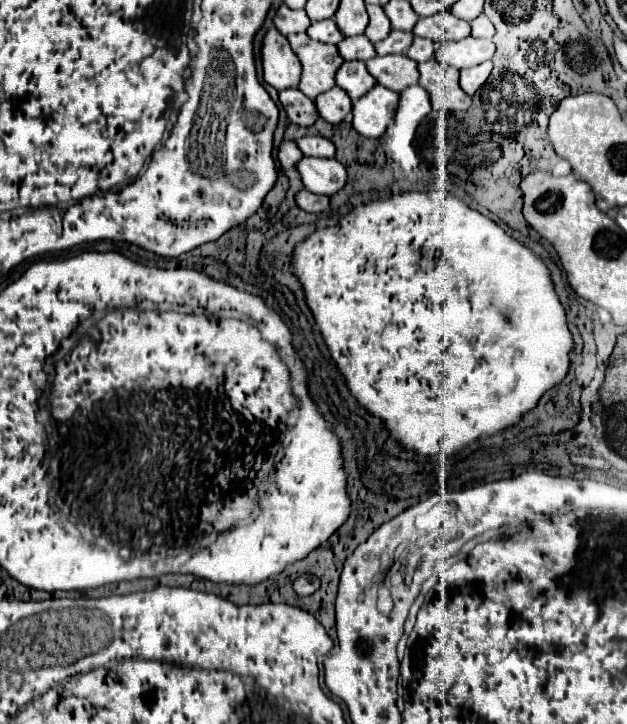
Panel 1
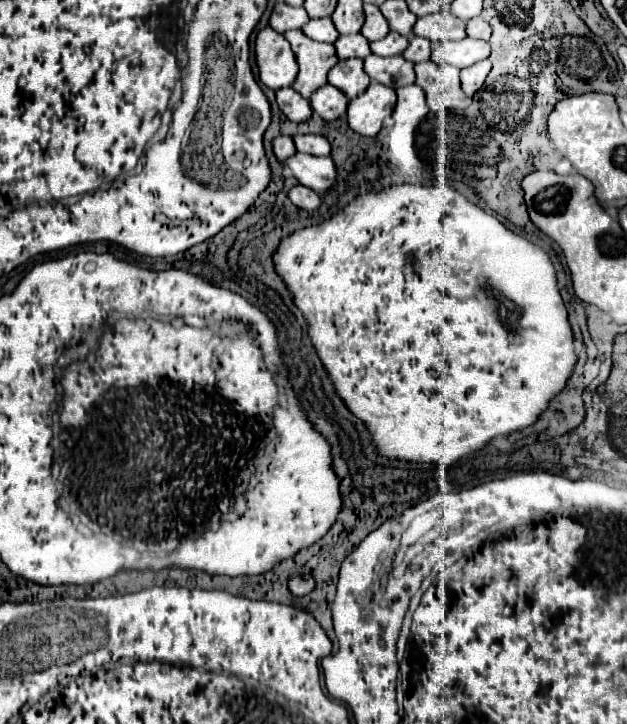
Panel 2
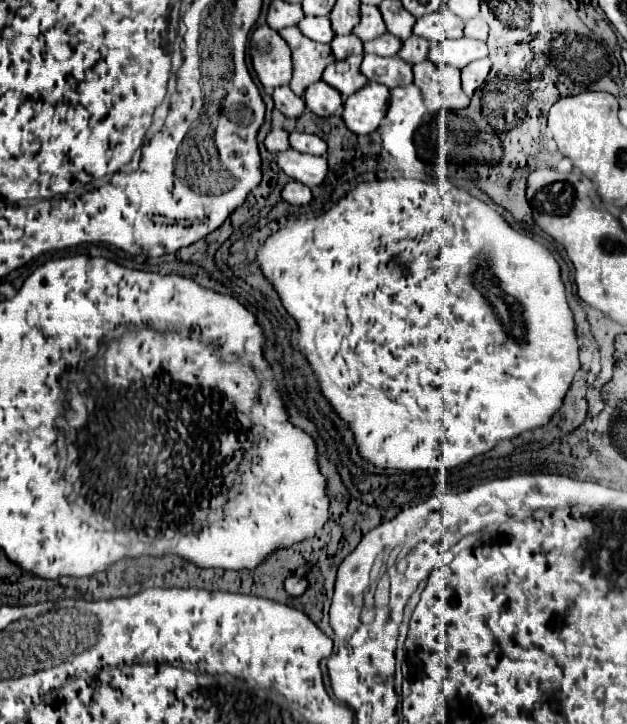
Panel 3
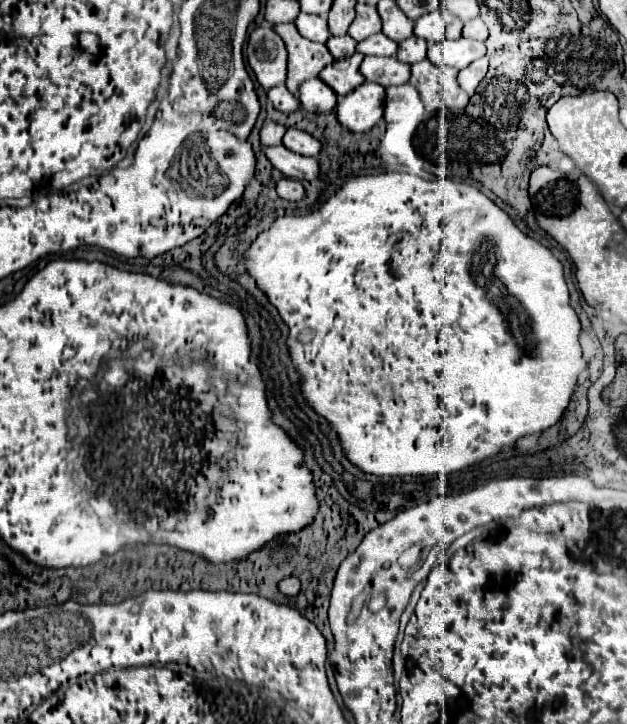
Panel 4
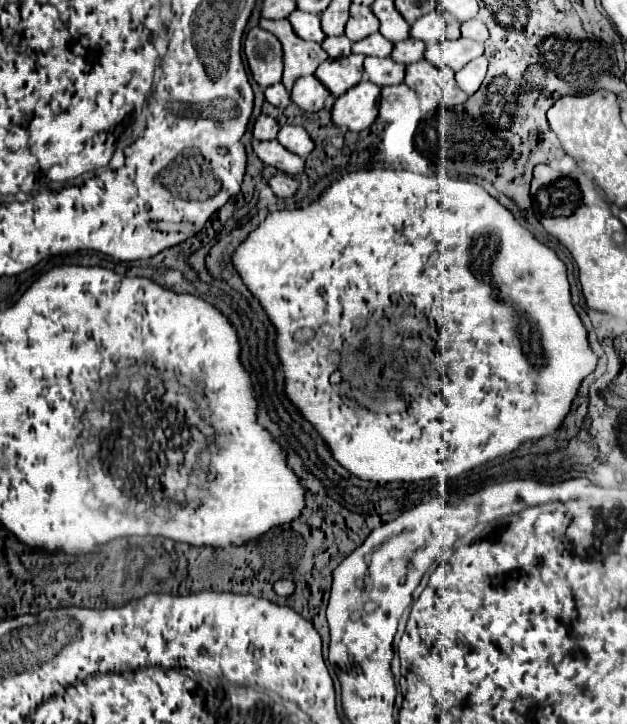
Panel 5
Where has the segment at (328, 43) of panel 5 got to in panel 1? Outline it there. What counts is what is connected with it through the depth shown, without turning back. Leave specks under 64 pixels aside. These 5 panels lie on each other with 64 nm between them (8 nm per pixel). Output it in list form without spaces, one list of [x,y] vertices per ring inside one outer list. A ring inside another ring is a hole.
[[[348,36],[340,40],[338,52],[344,60],[368,60],[376,54],[372,42],[366,36]]]

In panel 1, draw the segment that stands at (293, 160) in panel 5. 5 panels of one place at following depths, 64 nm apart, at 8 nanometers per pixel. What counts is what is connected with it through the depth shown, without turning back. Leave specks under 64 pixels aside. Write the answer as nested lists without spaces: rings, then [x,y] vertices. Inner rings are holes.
[[[302,156],[296,164],[306,190],[314,194],[332,196],[346,184],[346,168],[334,158],[308,158]]]

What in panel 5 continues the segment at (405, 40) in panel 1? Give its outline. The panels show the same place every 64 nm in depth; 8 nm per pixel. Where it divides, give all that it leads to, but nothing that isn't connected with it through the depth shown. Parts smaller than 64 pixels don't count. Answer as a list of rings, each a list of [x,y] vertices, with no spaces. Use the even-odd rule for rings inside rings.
[[[378,32],[352,44],[352,52],[354,54],[364,54],[364,56],[390,56],[392,52],[392,42],[384,40],[384,36],[380,36]]]

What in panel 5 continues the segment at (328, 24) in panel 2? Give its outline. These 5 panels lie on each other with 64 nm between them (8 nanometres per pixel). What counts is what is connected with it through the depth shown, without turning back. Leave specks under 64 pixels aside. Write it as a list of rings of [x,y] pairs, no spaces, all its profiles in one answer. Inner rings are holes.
[[[294,10],[288,16],[288,22],[292,24],[296,36],[300,36],[302,40],[322,42],[326,38],[326,34],[322,32],[322,26],[320,26],[320,16],[316,16],[316,14],[308,14],[308,12],[302,12],[302,10]]]

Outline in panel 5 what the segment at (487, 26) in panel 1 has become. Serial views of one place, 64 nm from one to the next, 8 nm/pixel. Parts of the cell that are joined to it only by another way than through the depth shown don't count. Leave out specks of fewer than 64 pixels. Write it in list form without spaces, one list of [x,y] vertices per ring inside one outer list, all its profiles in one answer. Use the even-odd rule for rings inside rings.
[[[472,18],[472,20],[462,24],[462,36],[470,38],[470,40],[476,40],[476,42],[484,42],[488,38],[488,30],[486,30],[482,20]]]

